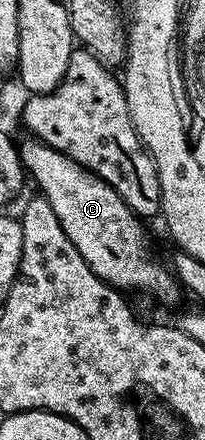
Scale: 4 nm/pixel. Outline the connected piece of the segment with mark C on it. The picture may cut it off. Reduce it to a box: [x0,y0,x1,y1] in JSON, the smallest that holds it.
[18,136,181,305]

